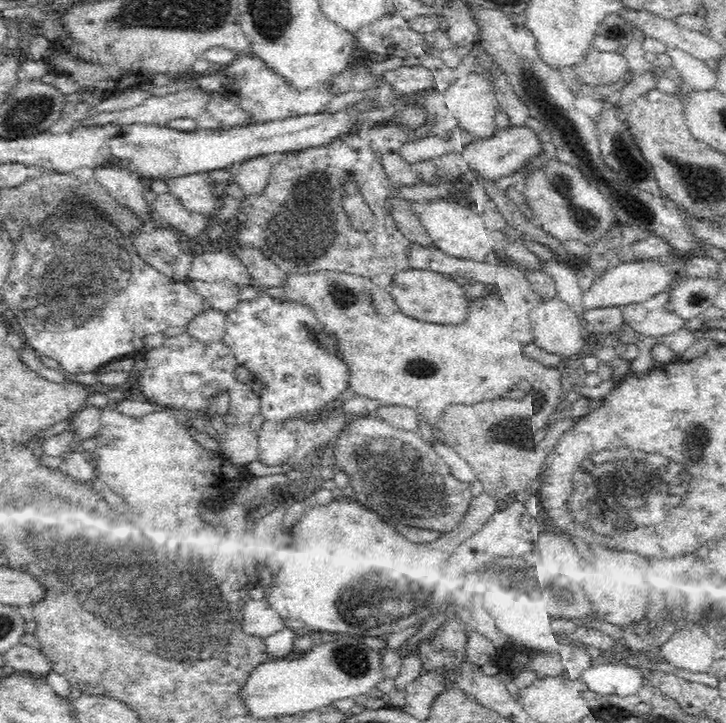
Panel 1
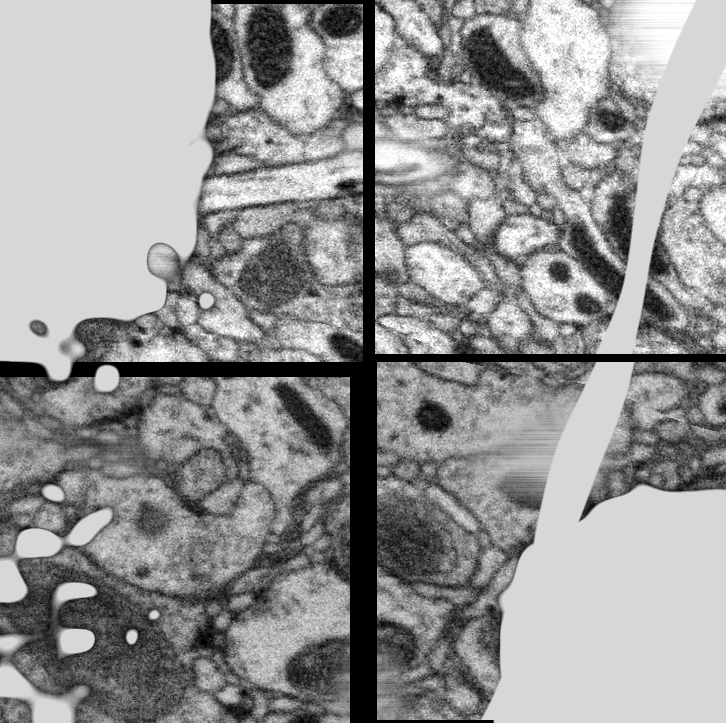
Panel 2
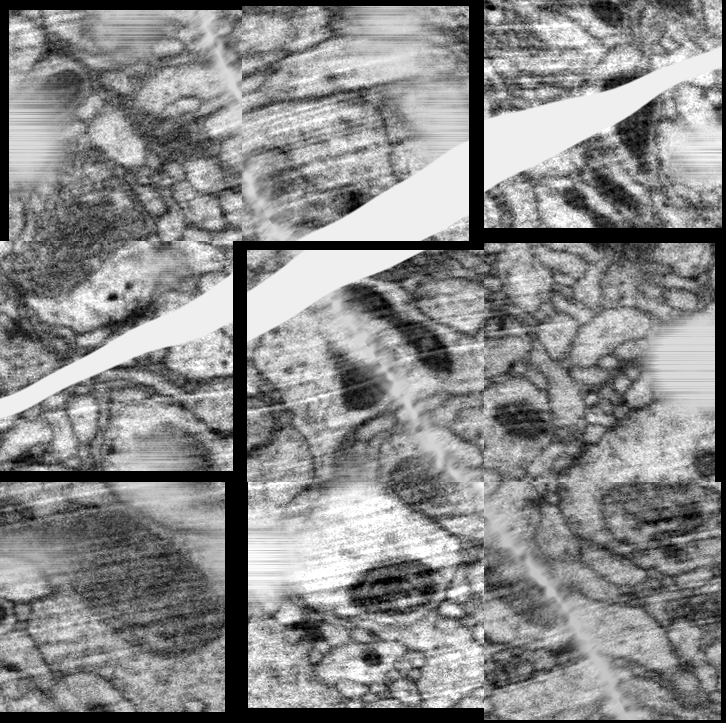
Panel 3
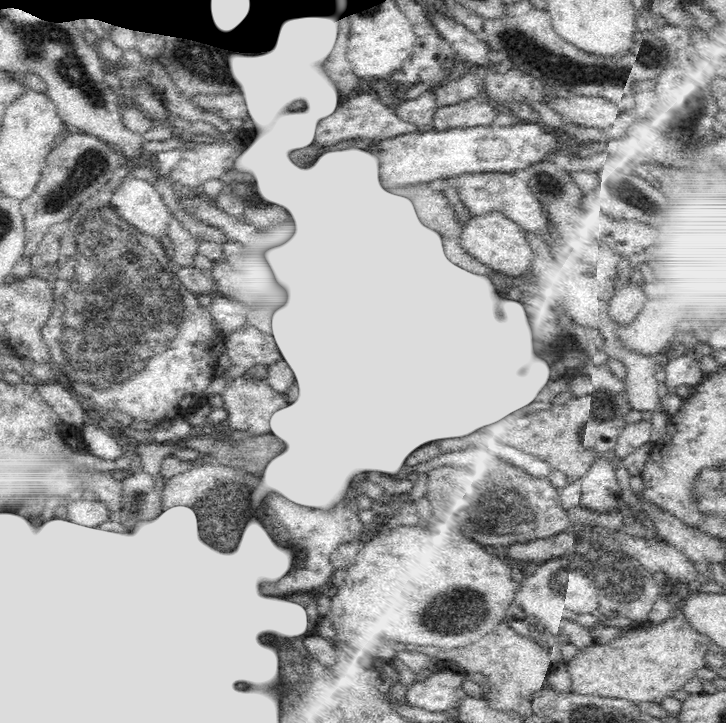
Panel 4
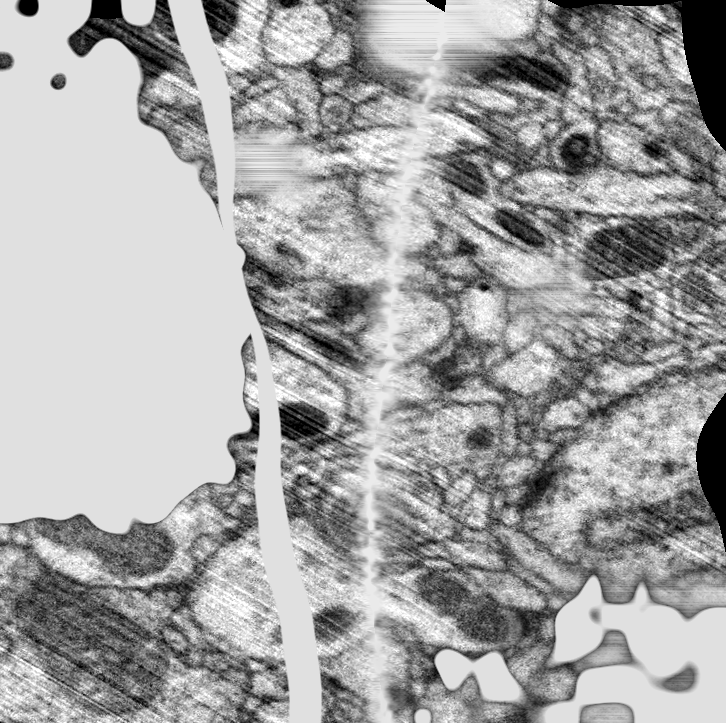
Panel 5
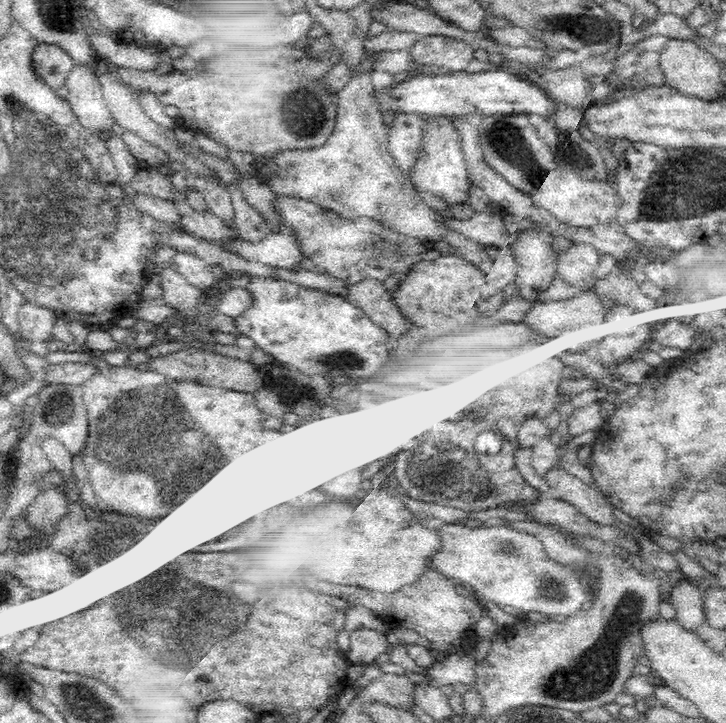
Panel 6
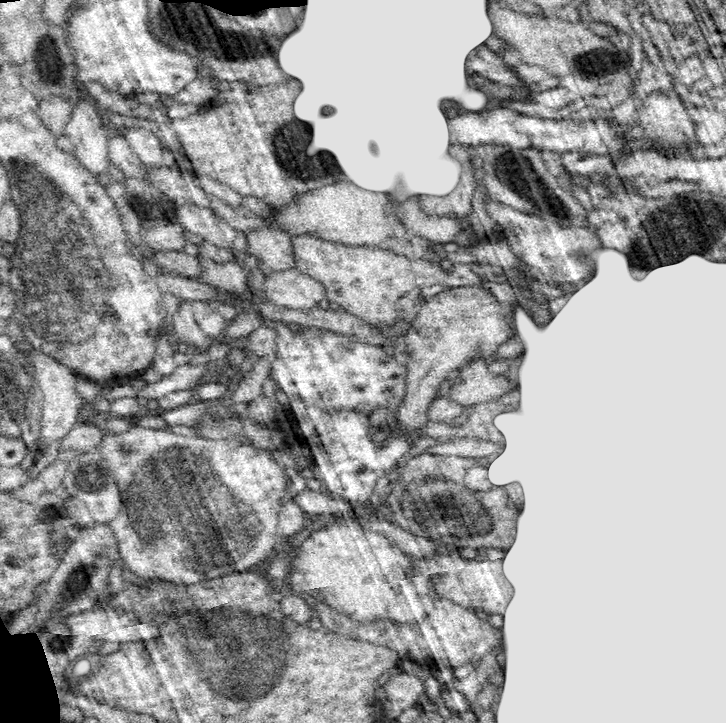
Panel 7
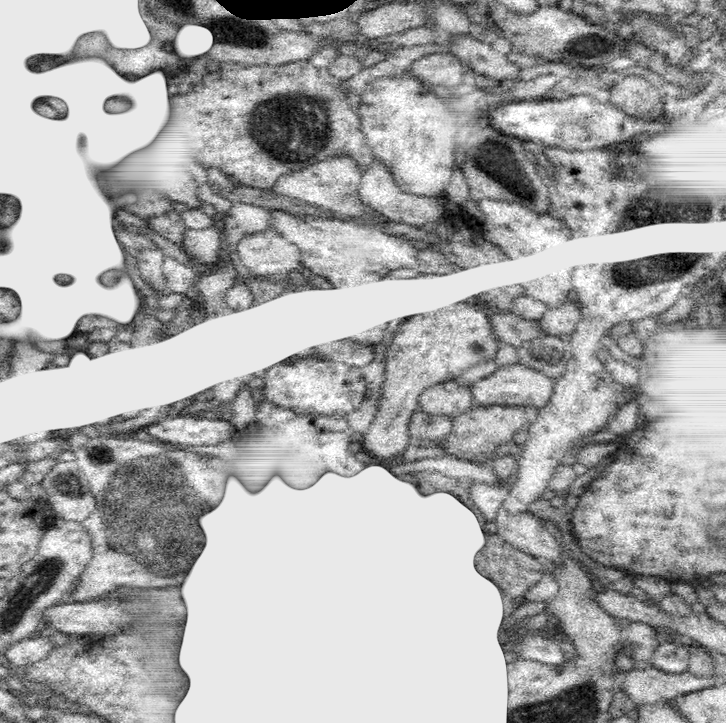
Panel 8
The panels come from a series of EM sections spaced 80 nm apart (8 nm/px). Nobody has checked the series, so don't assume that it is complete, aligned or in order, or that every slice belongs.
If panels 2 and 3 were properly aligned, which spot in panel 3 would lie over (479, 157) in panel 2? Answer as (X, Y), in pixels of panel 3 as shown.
(451, 53)

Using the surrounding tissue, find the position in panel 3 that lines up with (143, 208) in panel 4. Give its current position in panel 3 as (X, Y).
(116, 129)

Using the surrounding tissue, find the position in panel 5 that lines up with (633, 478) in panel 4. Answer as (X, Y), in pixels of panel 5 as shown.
(506, 517)

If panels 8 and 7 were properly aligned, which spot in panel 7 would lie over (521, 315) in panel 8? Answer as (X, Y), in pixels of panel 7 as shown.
(542, 298)

